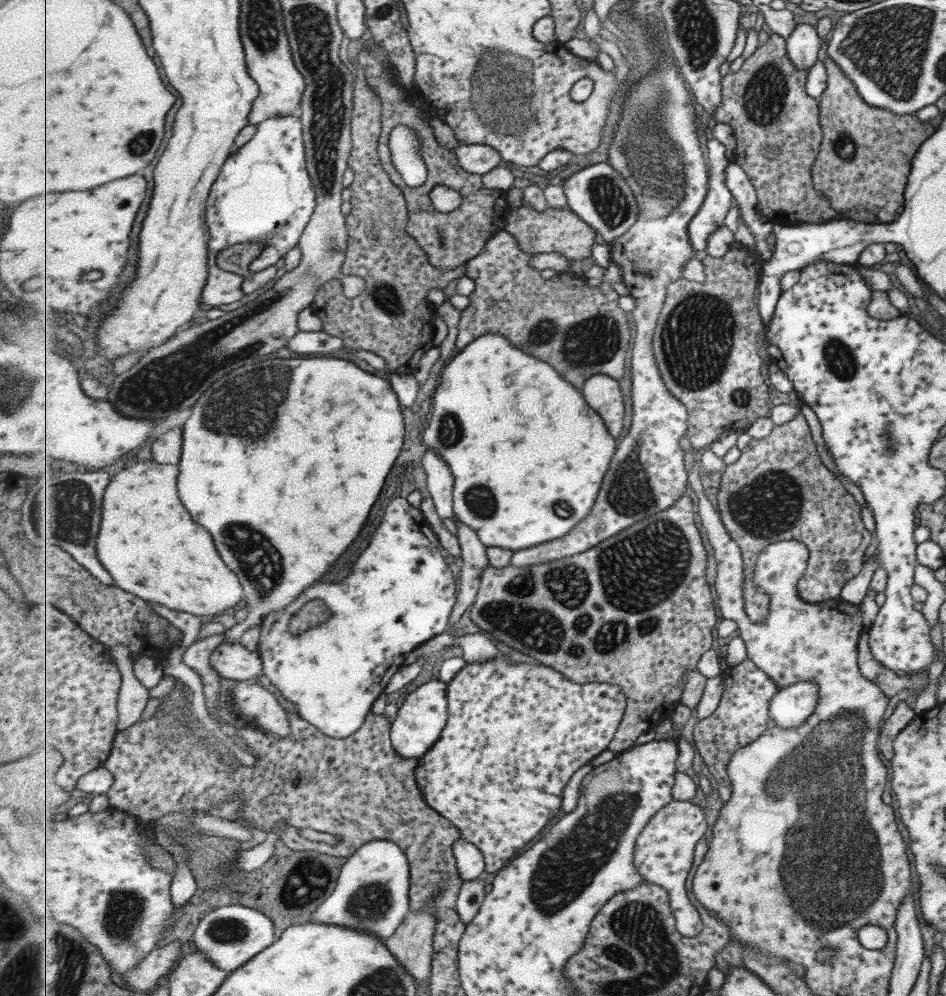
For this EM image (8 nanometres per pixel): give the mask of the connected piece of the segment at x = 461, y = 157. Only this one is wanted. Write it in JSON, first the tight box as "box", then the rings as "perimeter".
{"box":[453,140,501,174],"perimeter":[[[458,140],[458,146],[453,151],[464,170],[473,174],[487,174],[501,164],[501,153],[491,145],[465,144]]]}

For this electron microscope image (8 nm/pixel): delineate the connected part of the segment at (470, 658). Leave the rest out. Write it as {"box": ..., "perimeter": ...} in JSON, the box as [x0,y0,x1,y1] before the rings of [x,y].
{"box":[457,633,511,664],"perimeter":[[[481,633],[459,635],[457,643],[463,649],[464,659],[471,664],[477,662],[481,664],[490,660],[511,660],[487,636],[481,635]]]}

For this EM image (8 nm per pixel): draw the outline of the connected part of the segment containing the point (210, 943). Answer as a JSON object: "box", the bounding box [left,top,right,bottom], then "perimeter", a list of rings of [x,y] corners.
{"box":[193,905,278,974],"perimeter":[[[235,905],[213,909],[208,914],[201,916],[193,937],[196,948],[204,952],[215,966],[226,970],[229,974],[241,969],[253,957],[269,949],[278,939],[273,922],[265,914],[253,908]]]}

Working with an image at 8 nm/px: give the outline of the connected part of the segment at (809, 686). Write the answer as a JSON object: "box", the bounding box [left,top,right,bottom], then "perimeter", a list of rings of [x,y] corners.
{"box":[770,681,821,729],"perimeter":[[[813,681],[781,687],[770,704],[771,719],[783,729],[797,729],[818,706],[821,695]]]}

